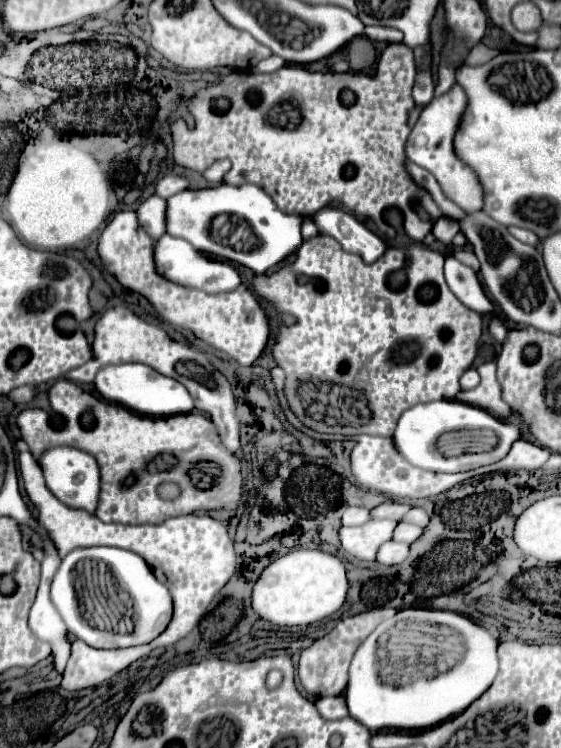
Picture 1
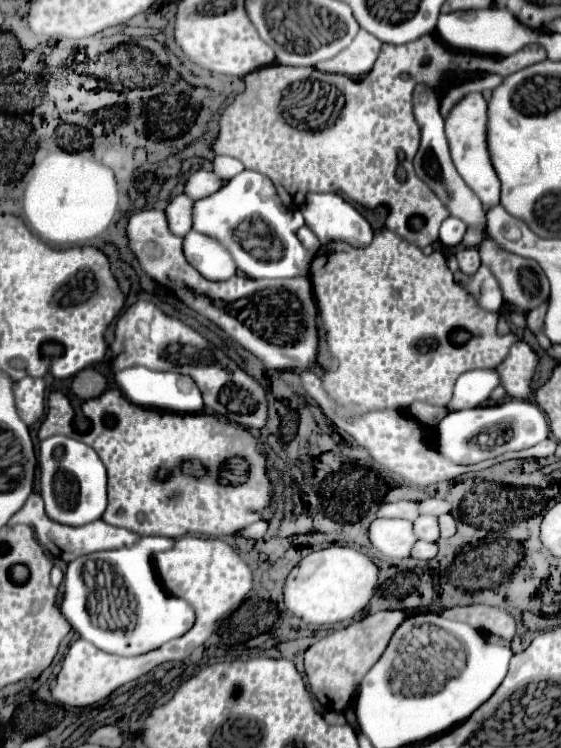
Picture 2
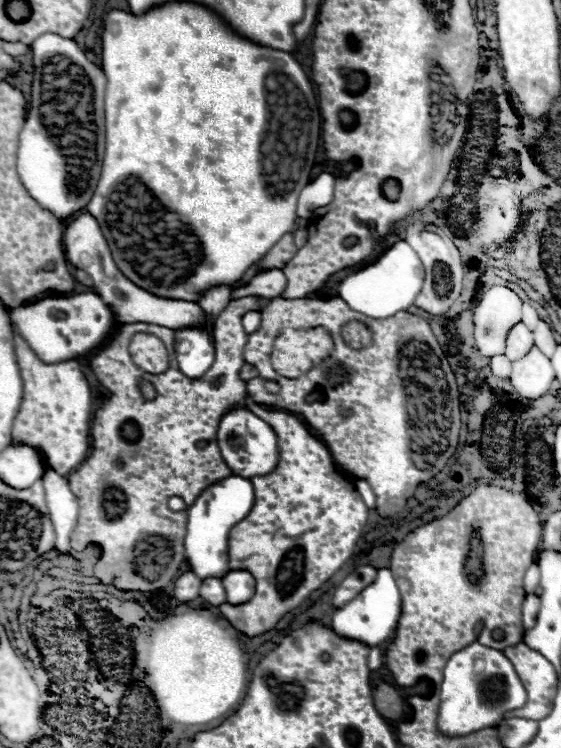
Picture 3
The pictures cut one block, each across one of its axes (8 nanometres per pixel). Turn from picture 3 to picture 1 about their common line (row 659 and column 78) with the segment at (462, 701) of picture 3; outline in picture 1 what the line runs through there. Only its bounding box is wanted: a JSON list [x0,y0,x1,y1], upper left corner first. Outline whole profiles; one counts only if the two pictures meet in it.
[40,446,100,512]

